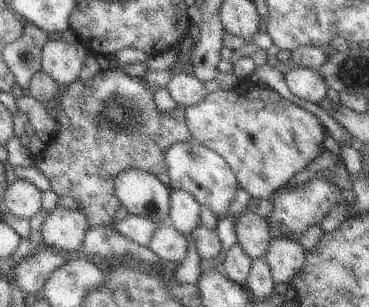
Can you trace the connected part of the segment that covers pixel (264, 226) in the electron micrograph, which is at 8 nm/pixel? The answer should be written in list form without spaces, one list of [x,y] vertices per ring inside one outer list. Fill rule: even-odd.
[[[246,210],[235,221],[237,243],[253,259],[264,256],[269,248],[270,224],[266,218],[259,216],[252,210]]]

